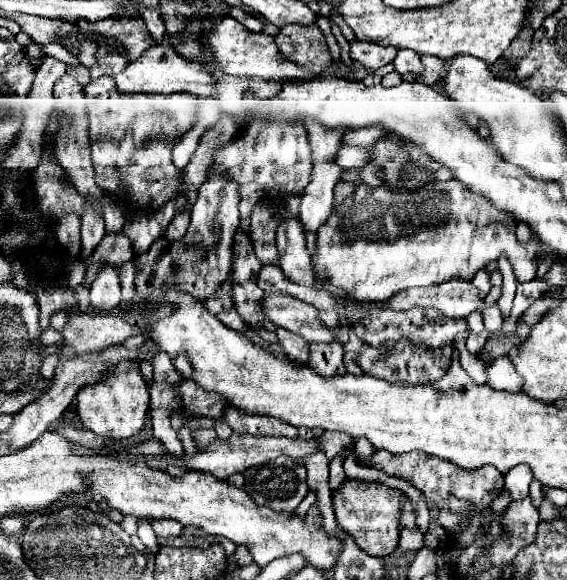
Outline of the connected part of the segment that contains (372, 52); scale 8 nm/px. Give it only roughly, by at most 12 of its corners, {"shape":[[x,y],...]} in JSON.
{"shape":[[352,42],[350,58],[378,70],[396,58],[396,48]]}

